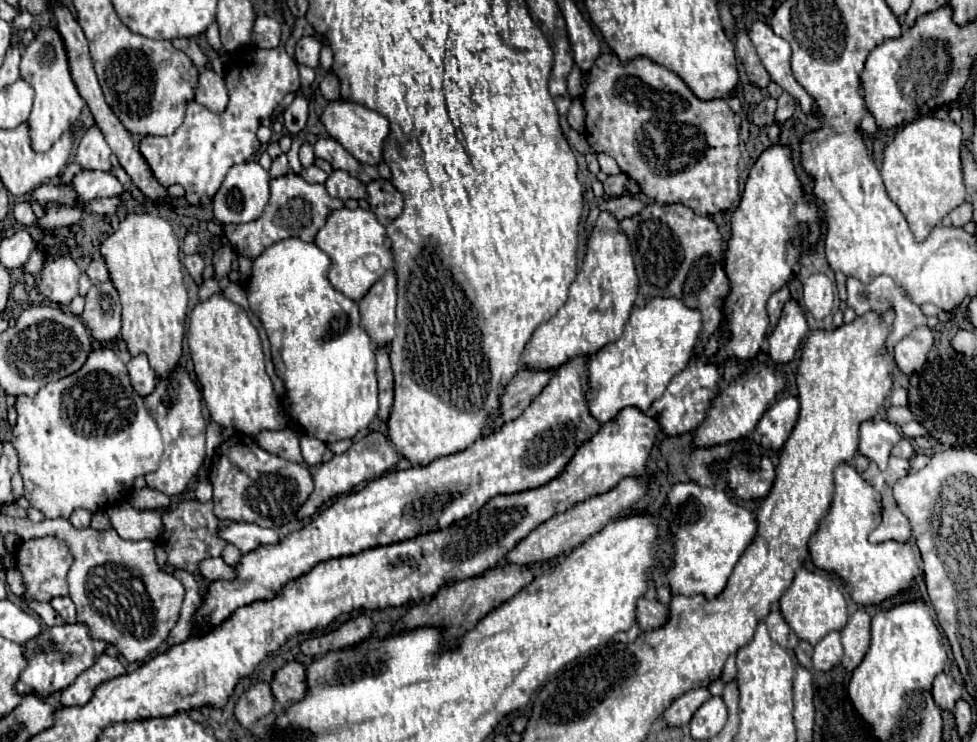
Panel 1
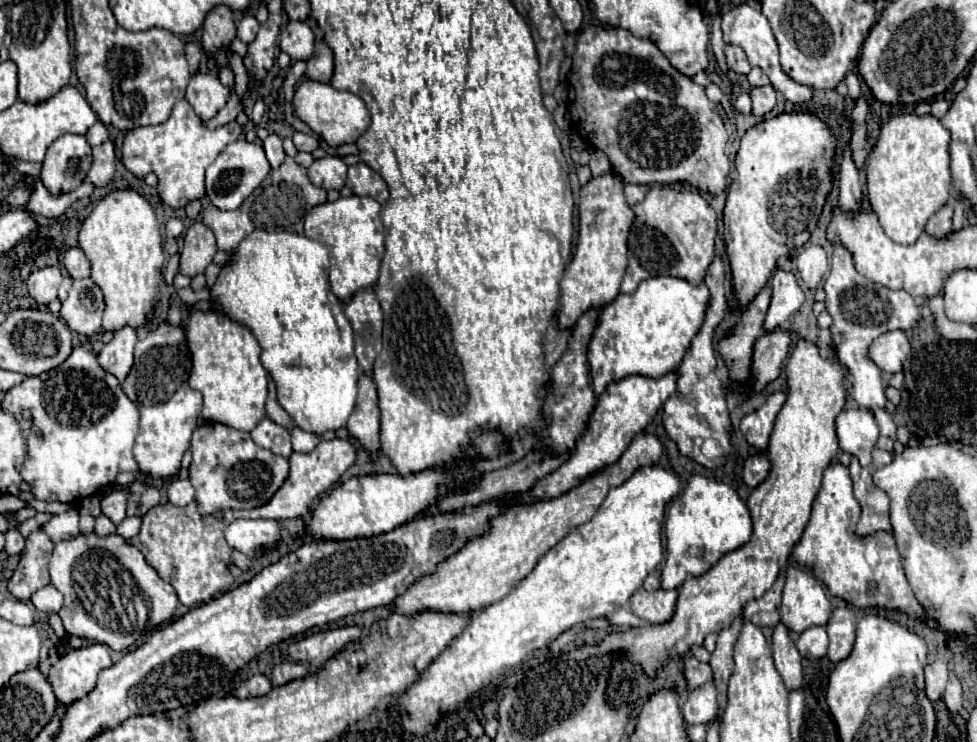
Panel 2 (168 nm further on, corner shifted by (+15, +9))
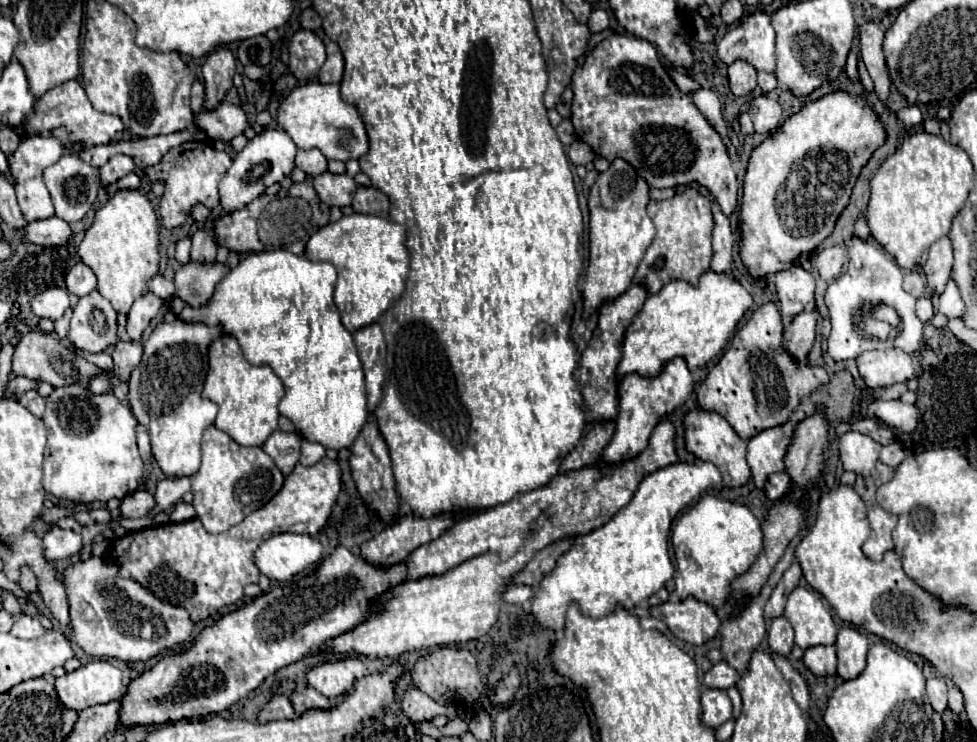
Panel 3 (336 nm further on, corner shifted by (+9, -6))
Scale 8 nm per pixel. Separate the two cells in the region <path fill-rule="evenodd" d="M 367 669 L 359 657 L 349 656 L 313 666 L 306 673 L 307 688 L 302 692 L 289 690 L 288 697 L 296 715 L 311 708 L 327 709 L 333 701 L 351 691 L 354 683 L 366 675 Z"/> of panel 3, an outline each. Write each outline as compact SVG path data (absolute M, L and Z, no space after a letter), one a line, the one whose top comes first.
M349 656L313 666L306 673L307 684L326 698L335 701L351 691L354 683L366 675L367 669L359 657Z
M307 686L302 692L289 690L288 697L296 715L303 714L311 708L327 709L334 704L333 700L326 698L312 686Z

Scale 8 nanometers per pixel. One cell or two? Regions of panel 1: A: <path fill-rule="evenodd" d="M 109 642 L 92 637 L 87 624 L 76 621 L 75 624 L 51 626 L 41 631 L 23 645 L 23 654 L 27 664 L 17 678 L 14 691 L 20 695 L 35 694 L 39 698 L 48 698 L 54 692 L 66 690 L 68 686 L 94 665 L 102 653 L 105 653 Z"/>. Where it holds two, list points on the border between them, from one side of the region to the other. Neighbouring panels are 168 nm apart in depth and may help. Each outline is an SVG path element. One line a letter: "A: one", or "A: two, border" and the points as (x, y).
A: one

